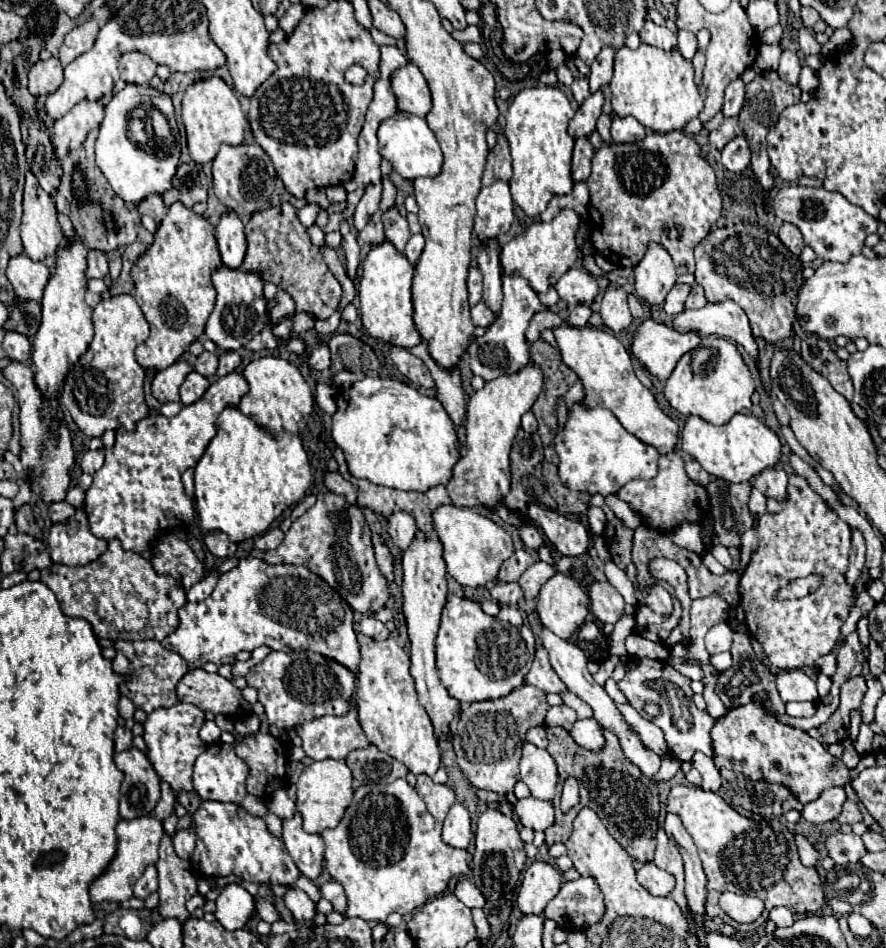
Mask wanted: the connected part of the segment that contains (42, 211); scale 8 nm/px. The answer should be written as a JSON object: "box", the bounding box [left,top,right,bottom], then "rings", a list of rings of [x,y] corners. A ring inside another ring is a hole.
{"box":[21,173,65,261],"rings":[[[27,173],[25,193],[23,193],[23,223],[21,239],[25,253],[33,261],[43,261],[45,257],[55,257],[57,249],[63,247],[65,237],[57,221],[57,211],[53,199],[39,187],[35,175]]]}

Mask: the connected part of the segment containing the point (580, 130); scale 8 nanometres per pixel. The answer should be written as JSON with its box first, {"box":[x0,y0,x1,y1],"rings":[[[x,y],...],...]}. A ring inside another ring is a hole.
{"box":[569,91,603,137],"rings":[[[601,91],[587,97],[569,123],[569,135],[571,137],[583,137],[583,135],[587,137],[595,129],[595,123],[601,115],[601,107],[603,107],[603,93]]]}

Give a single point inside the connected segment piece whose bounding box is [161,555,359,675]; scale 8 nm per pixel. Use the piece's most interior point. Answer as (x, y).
(284, 607)

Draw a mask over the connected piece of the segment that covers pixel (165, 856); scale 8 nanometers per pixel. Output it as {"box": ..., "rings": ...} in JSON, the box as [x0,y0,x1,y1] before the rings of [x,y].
{"box":[159,837,197,921],"rings":[[[171,837],[161,839],[159,847],[159,913],[163,917],[175,917],[185,921],[189,917],[185,903],[197,893],[197,873],[189,861],[175,855]]]}

